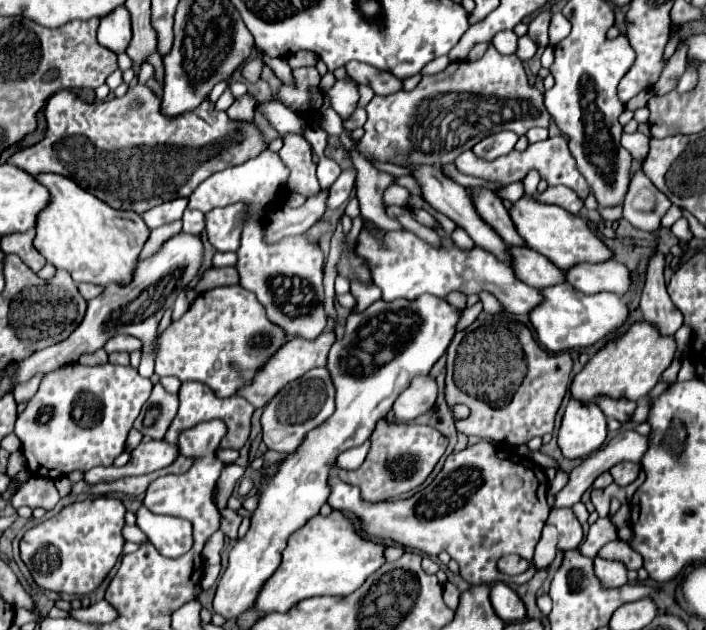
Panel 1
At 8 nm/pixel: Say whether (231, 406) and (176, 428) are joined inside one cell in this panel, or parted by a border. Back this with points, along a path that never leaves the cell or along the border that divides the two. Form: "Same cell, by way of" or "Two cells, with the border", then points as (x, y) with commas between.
Same cell, by way of (218, 412), (202, 409), (197, 418)

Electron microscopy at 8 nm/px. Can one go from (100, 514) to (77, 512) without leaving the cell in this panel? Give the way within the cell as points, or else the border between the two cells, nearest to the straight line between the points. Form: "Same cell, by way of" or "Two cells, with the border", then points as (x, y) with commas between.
Same cell, by way of (81, 521)

